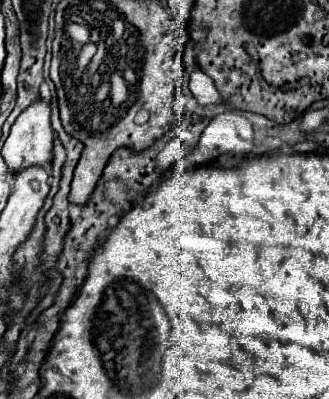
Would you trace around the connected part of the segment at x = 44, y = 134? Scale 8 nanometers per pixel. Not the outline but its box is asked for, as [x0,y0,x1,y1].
[1,98,53,174]

